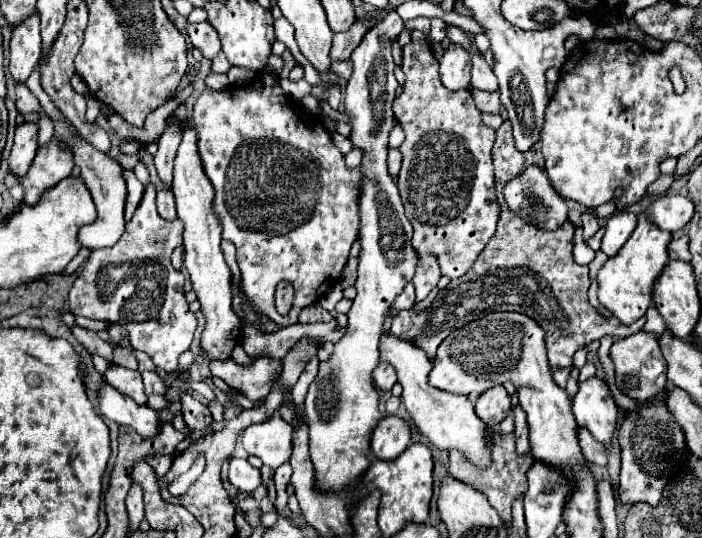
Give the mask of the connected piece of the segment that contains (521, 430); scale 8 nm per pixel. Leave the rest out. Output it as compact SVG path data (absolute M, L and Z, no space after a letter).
M516 406L514 408L514 416L516 416L516 446L518 446L518 452L520 454L526 454L530 452L530 446L528 446L528 422L526 422L526 412Z

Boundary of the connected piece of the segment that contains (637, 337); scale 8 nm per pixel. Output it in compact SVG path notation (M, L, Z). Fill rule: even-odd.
M640 330L636 334L632 334L632 336L626 336L622 340L616 340L612 344L612 348L610 348L610 358L614 362L616 386L628 398L632 398L632 400L646 400L646 398L650 398L650 396L654 396L654 394L658 394L658 392L664 390L664 386L666 386L666 374L664 372L660 372L656 378L654 376L650 378L650 376L646 376L642 372L642 368L646 368L650 362L656 362L656 364L662 362L662 366L664 366L664 358L662 358L662 352L660 352L656 334L646 332L646 330Z

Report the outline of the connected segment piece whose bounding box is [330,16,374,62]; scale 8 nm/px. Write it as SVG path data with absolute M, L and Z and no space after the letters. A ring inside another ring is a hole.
M368 16L364 20L356 20L354 26L350 26L350 30L336 32L332 52L330 52L332 62L350 58L350 54L354 52L354 46L358 46L358 42L362 40L362 34L366 34L366 30L370 30L372 22L374 22L374 16Z

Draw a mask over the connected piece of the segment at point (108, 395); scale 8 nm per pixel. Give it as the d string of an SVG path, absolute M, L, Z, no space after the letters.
M108 382L98 388L98 406L102 416L116 424L132 426L144 438L152 438L154 434L158 434L160 422L156 412L148 406L138 406L132 398L118 392Z

